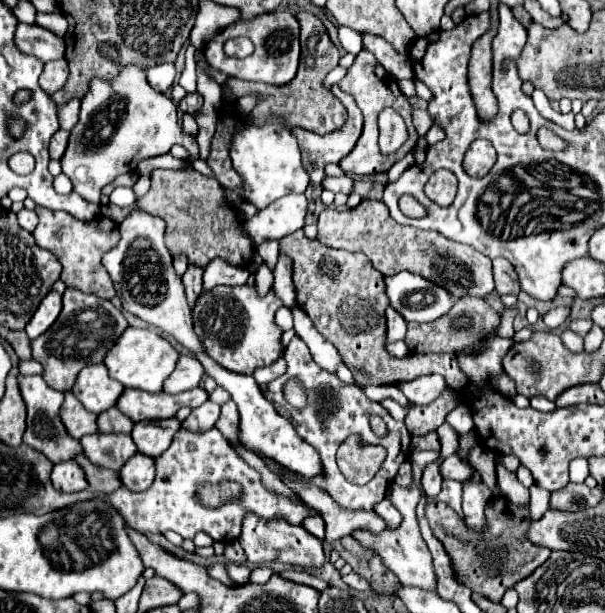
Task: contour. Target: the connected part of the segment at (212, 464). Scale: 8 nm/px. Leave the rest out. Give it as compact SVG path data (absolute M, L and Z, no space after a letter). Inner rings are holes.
M180 428L170 448L162 456L156 458L156 480L148 490L130 492L126 486L120 486L108 498L122 512L122 516L126 518L126 524L132 530L140 534L148 534L148 532L164 534L168 530L174 530L184 540L192 540L198 532L206 532L216 542L232 542L238 538L238 534L241 534L242 518L246 510L252 510L254 514L268 520L284 518L290 524L302 524L308 516L316 514L304 502L294 502L288 496L270 492L262 484L260 472L256 472L250 464L246 464L216 428L206 430L206 432L190 432L186 428ZM224 478L236 480L244 486L244 492L246 492L244 500L226 504L224 508L202 508L200 502L196 500L198 484L220 482Z

